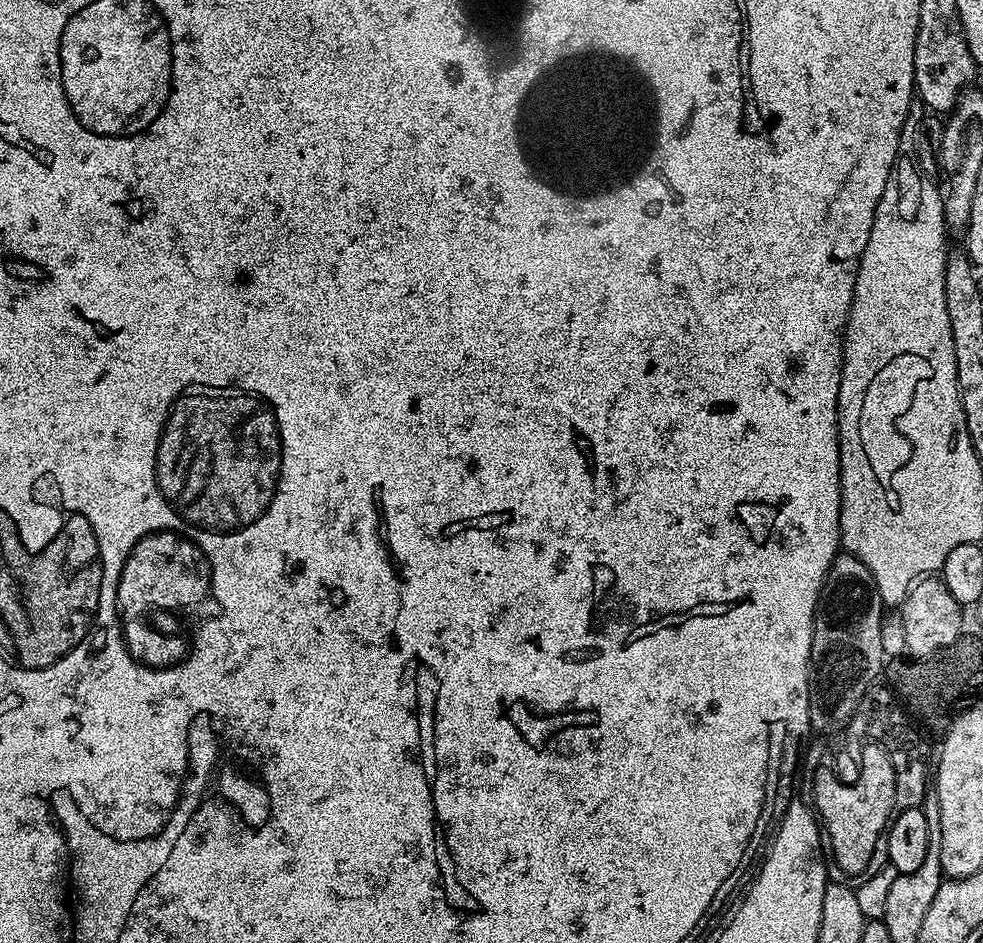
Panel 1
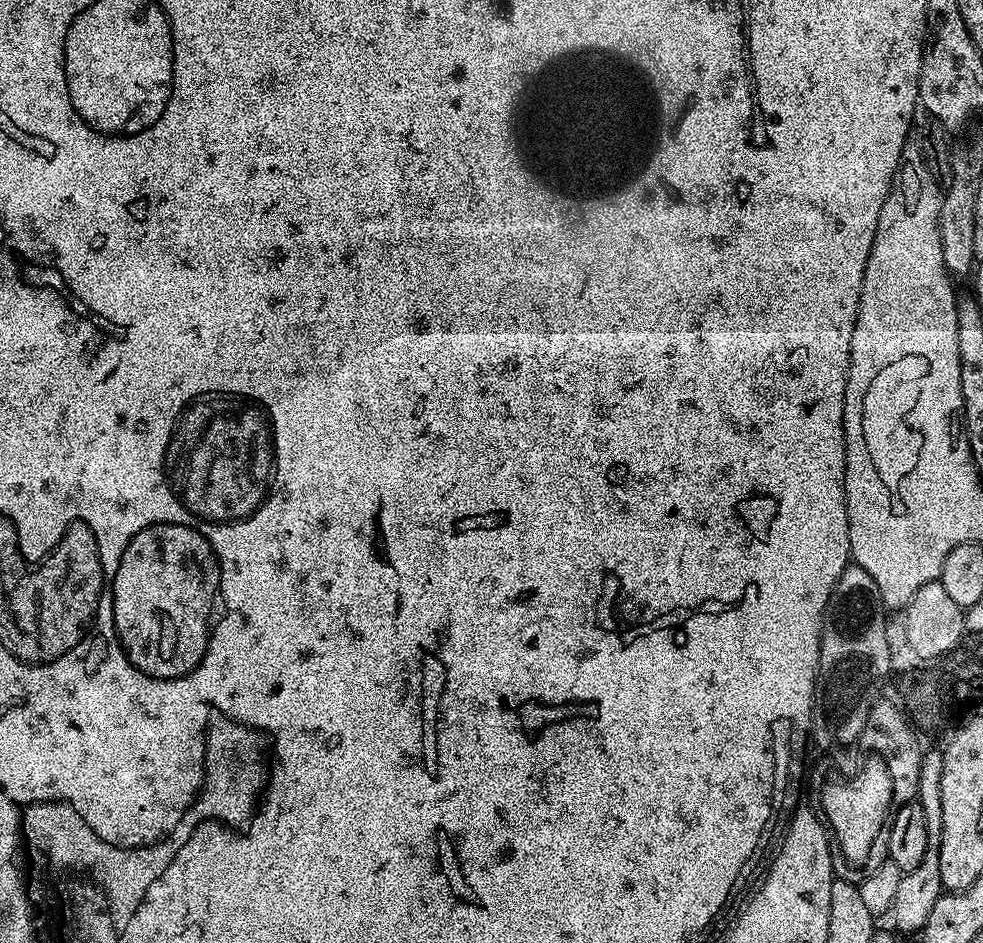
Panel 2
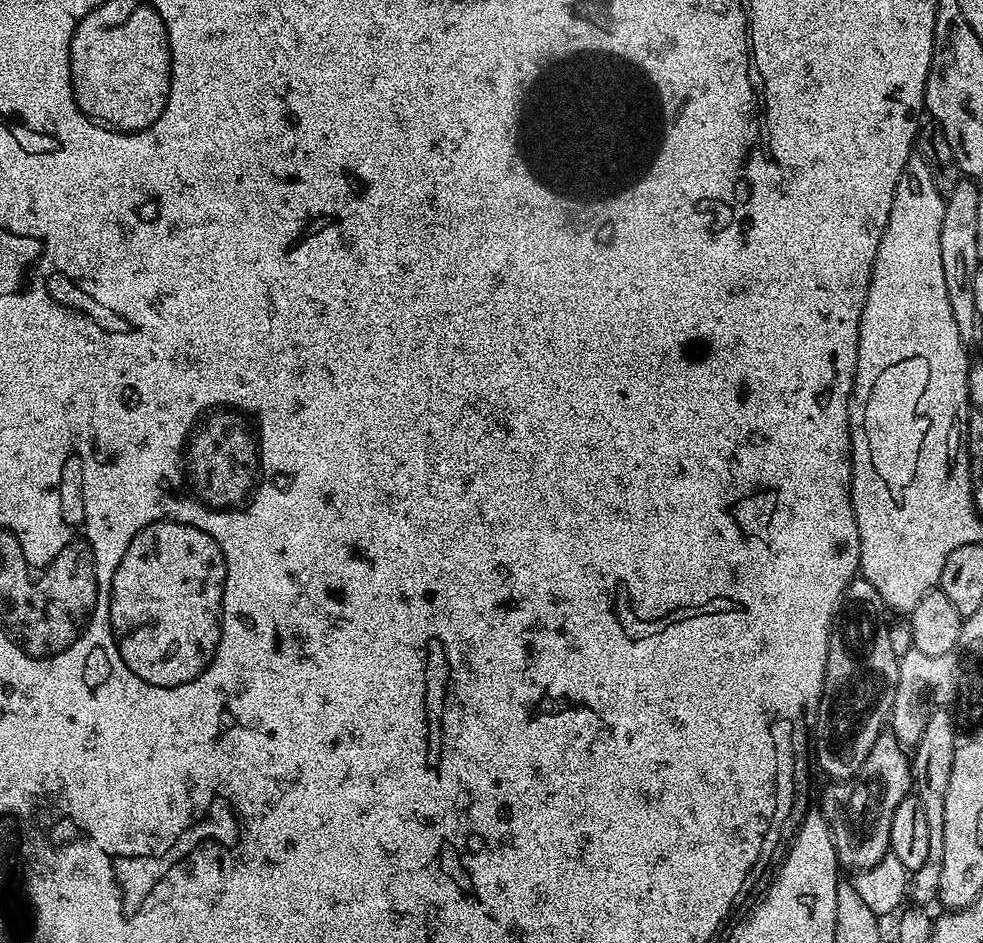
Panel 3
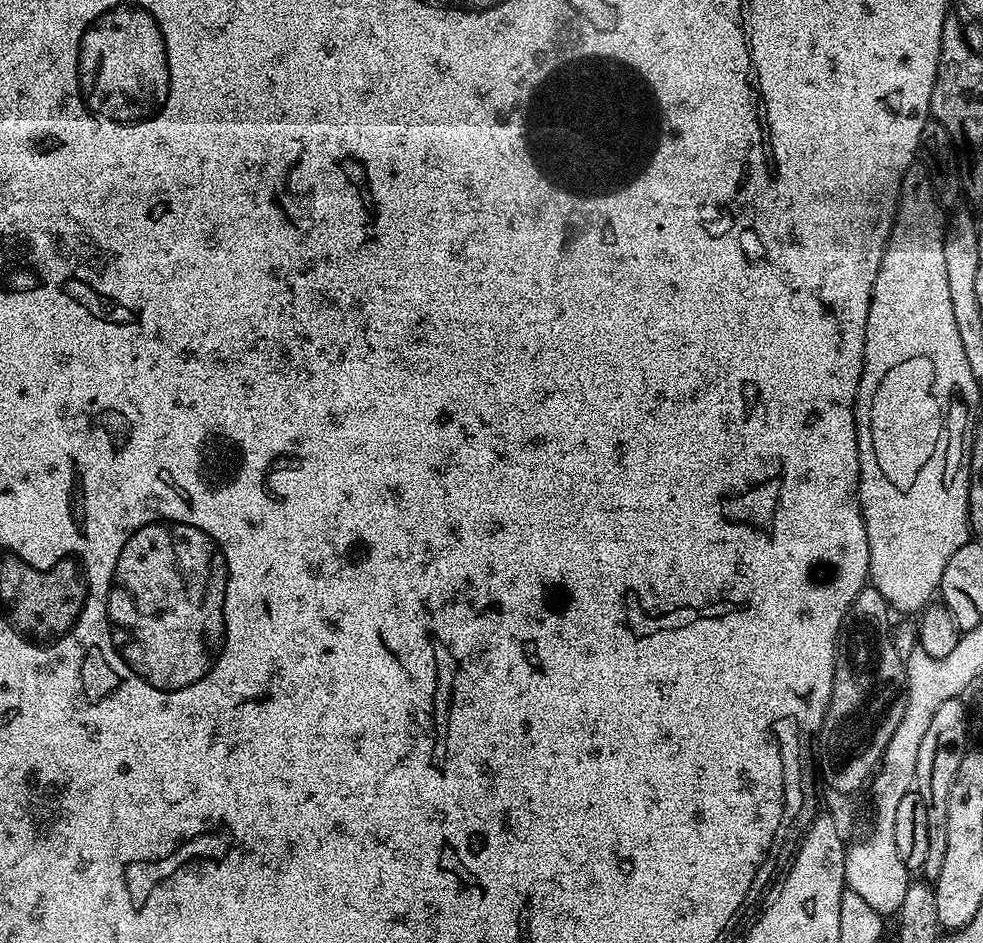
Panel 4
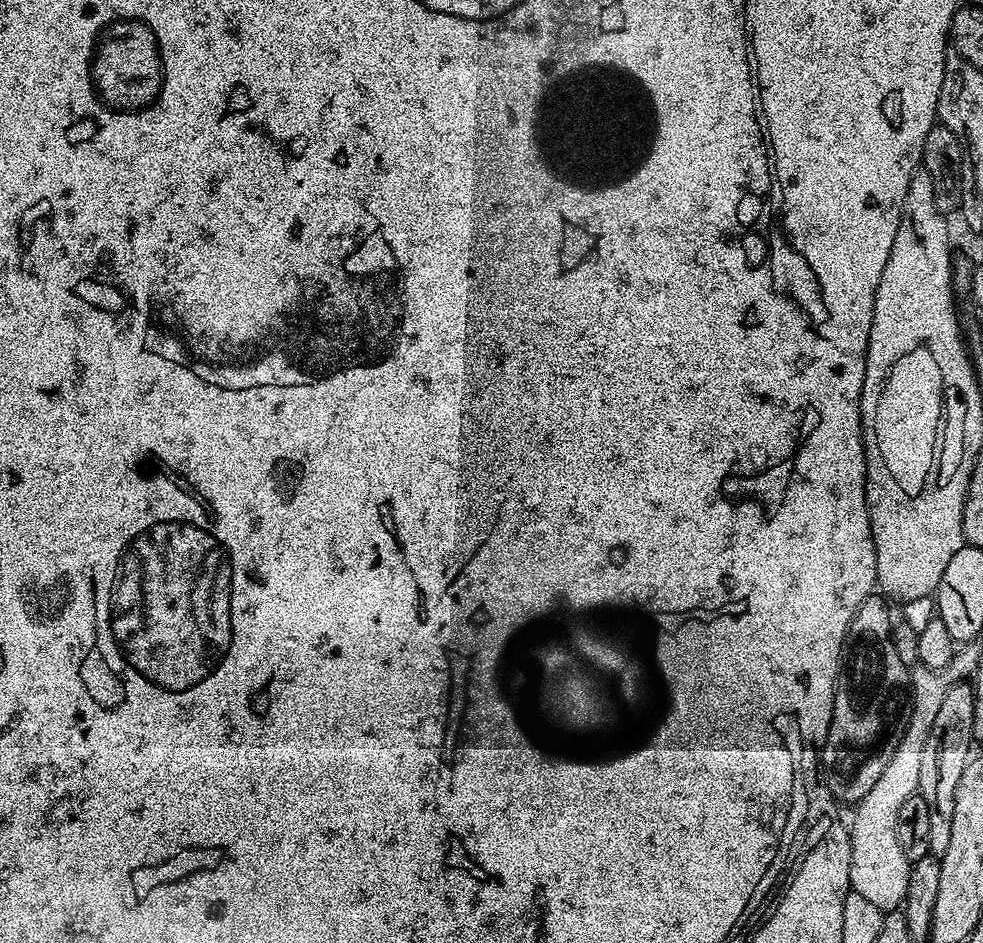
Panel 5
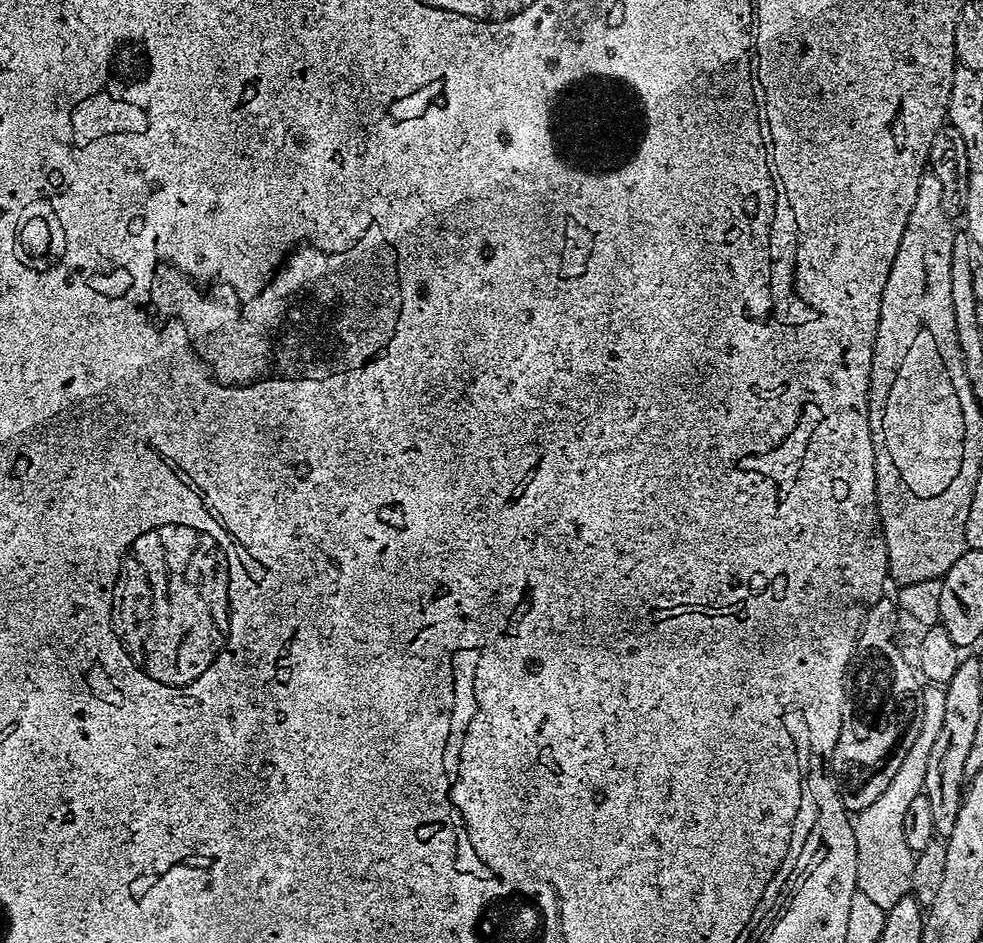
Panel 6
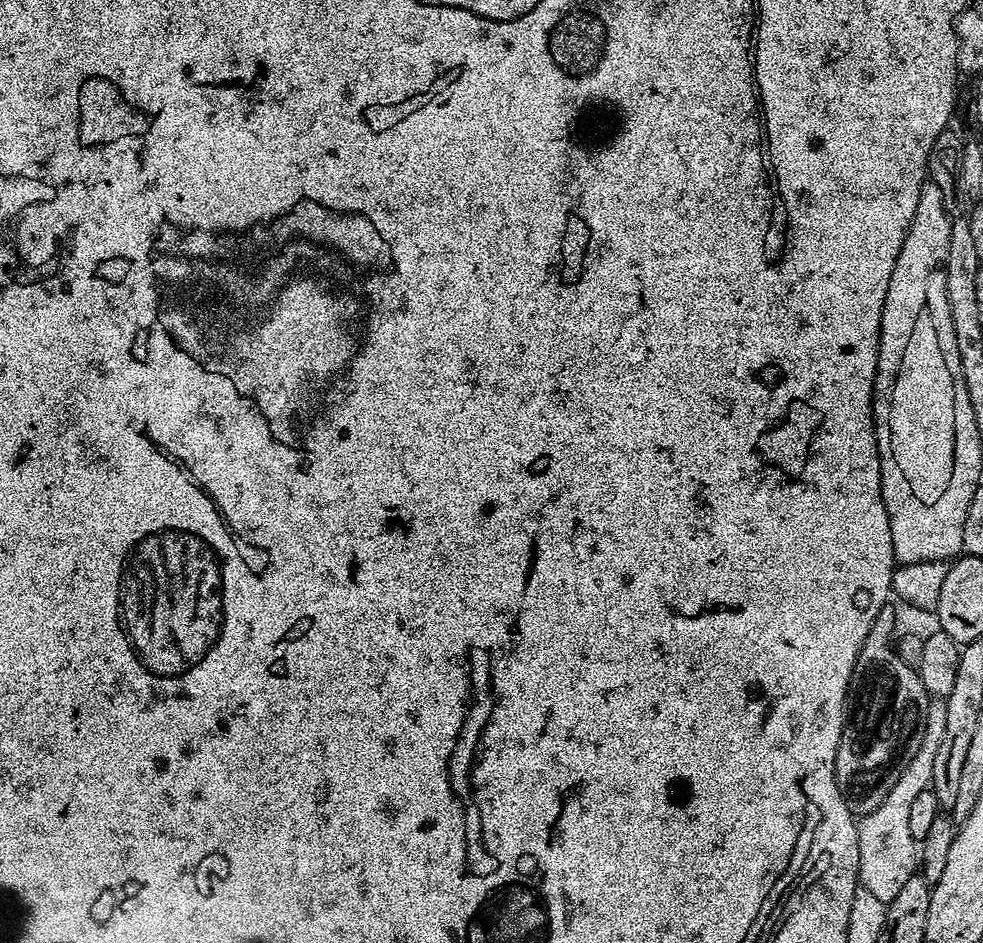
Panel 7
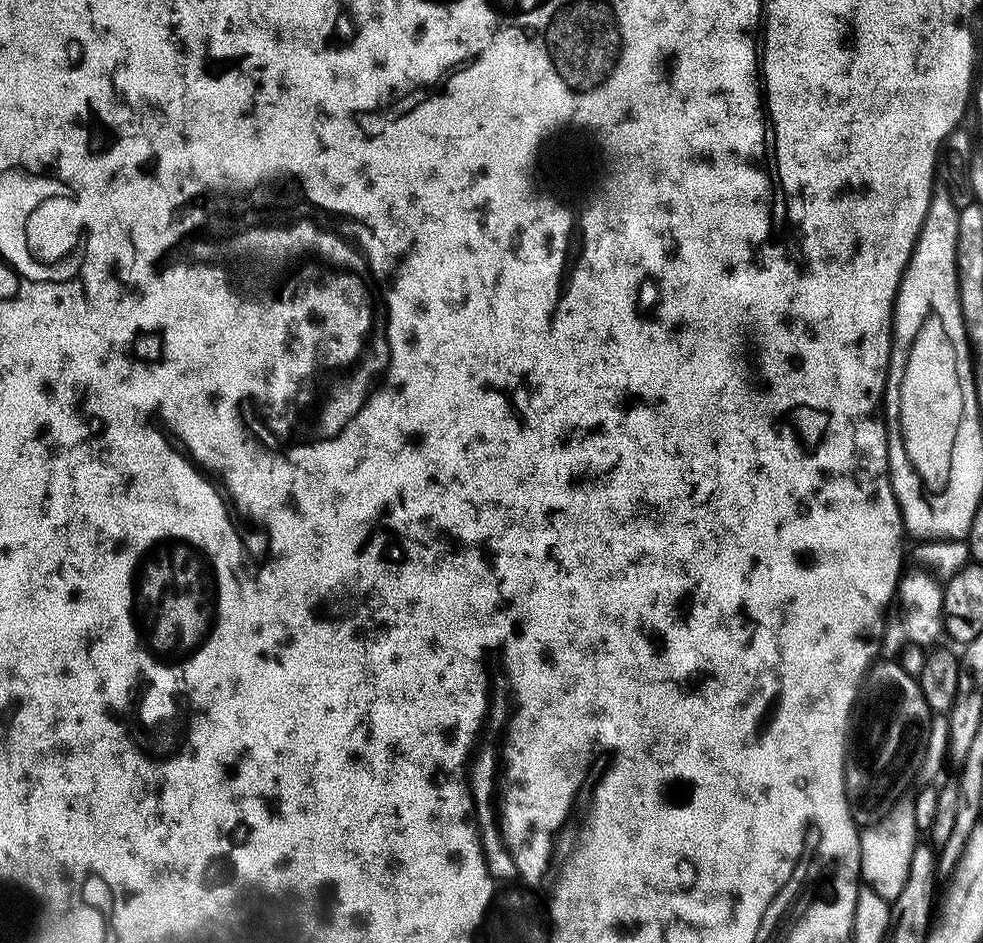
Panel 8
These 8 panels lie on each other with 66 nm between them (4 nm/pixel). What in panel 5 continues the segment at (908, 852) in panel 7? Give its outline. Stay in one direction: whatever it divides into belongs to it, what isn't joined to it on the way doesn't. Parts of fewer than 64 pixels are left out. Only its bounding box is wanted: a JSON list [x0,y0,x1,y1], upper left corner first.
[850,666,946,913]

